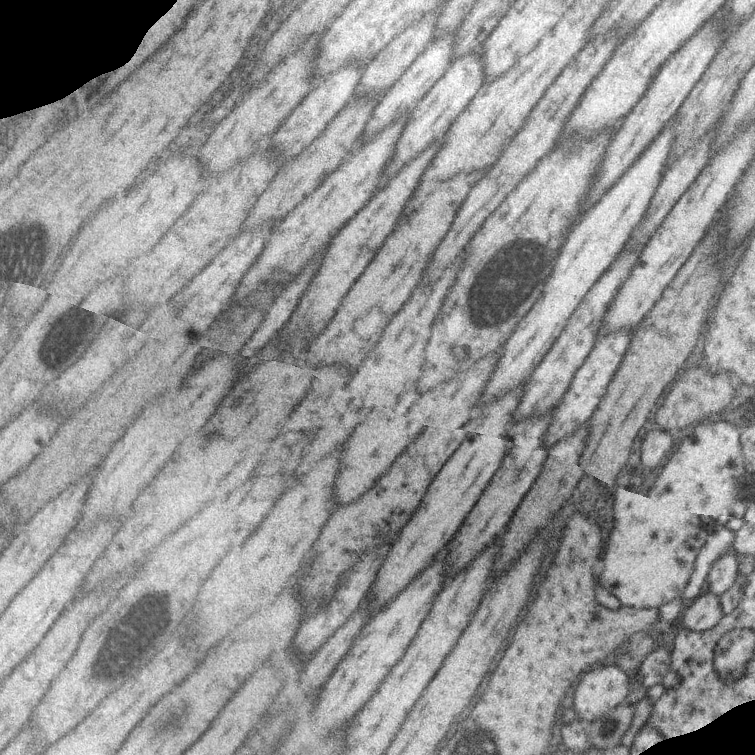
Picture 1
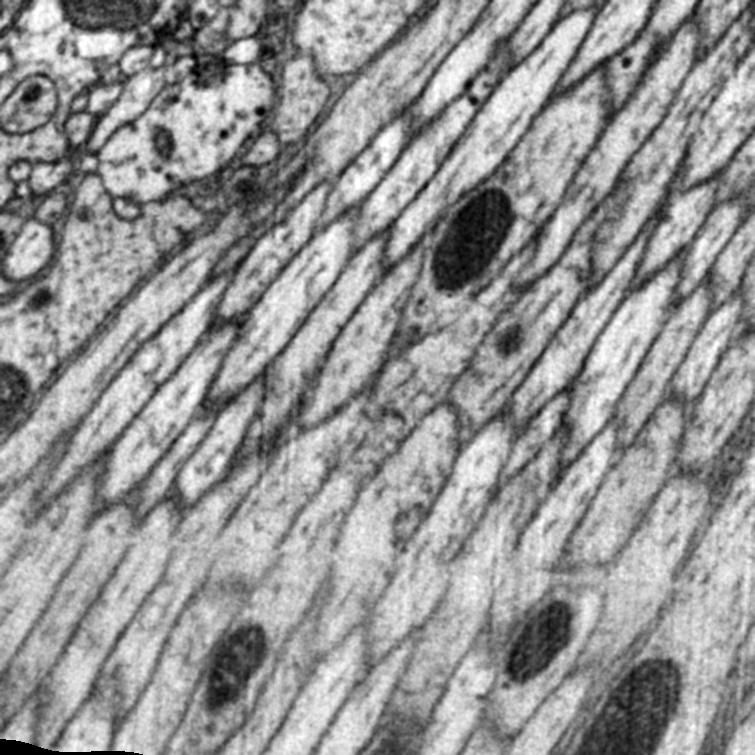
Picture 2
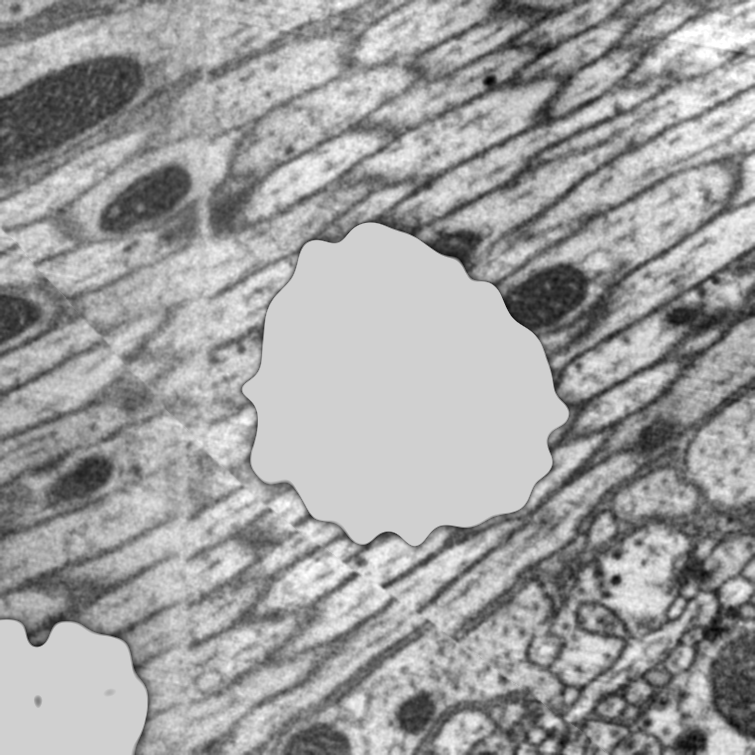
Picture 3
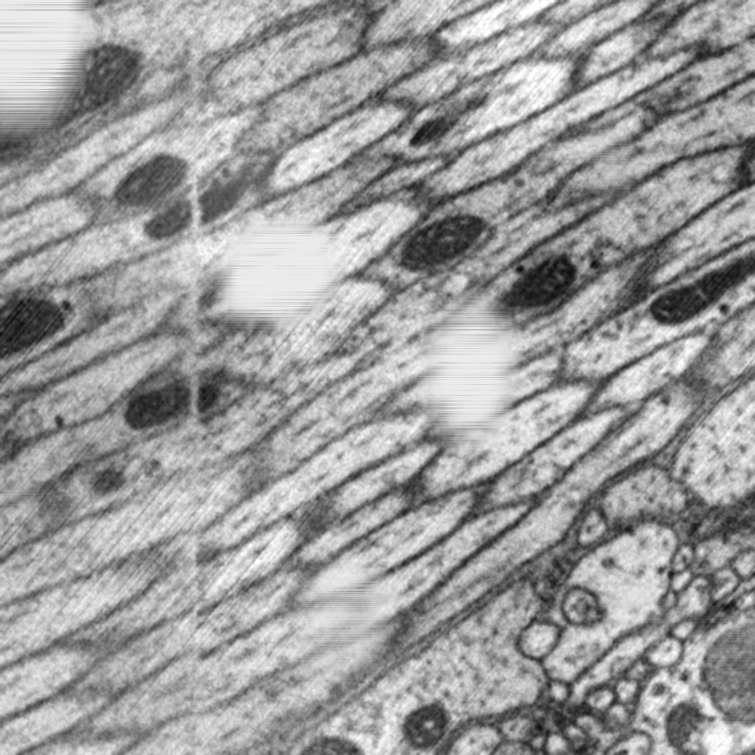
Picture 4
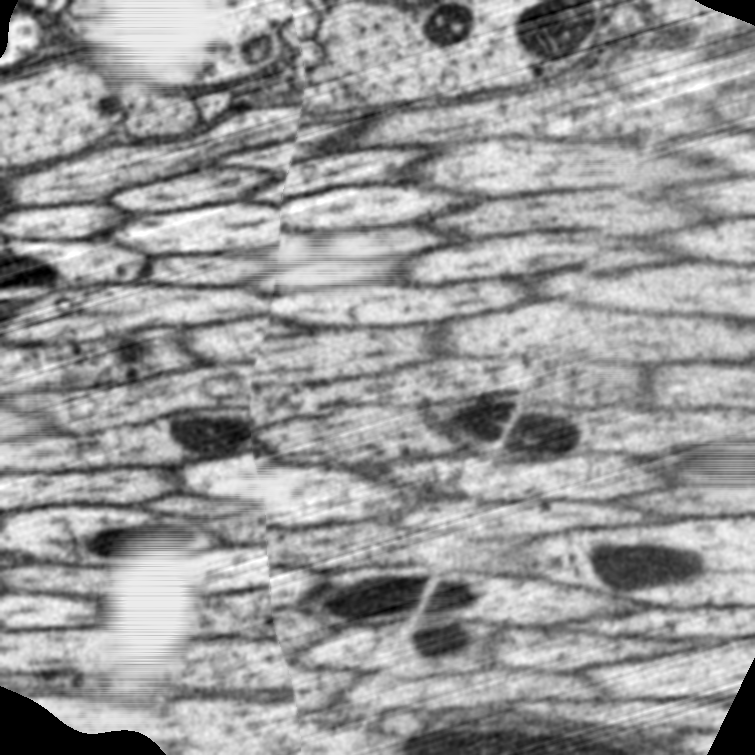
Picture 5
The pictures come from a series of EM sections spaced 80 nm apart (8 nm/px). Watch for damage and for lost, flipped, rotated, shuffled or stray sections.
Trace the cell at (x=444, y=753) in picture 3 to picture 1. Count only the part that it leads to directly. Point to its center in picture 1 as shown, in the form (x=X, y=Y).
(x=603, y=688)

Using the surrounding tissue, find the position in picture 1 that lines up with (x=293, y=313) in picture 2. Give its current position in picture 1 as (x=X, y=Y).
(x=462, y=464)

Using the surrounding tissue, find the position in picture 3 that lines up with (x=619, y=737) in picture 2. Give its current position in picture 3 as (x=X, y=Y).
(x=49, y=115)

